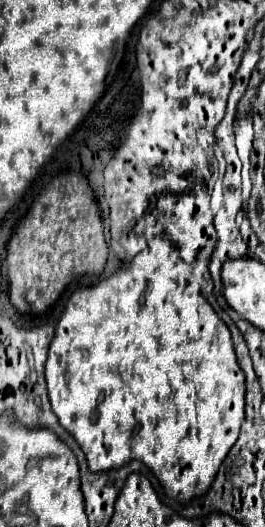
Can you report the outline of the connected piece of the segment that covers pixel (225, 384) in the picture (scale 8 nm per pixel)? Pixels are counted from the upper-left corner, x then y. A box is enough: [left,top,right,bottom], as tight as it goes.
[45,234,245,502]

